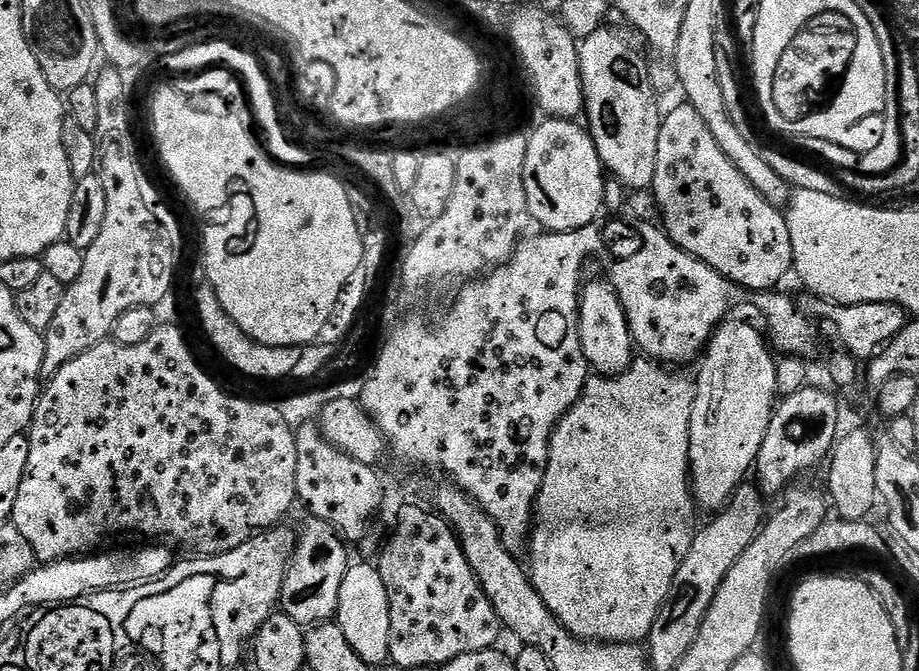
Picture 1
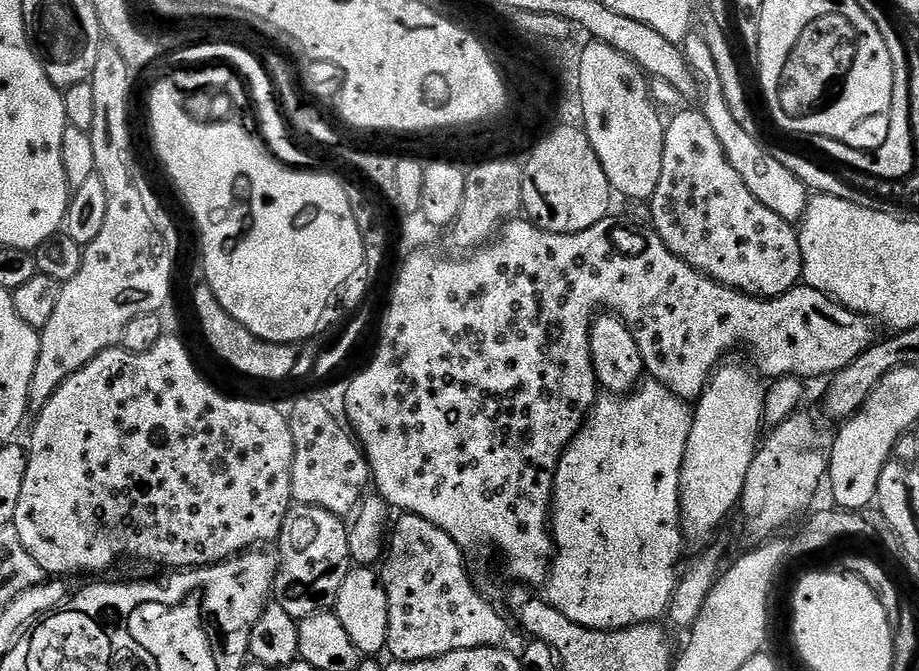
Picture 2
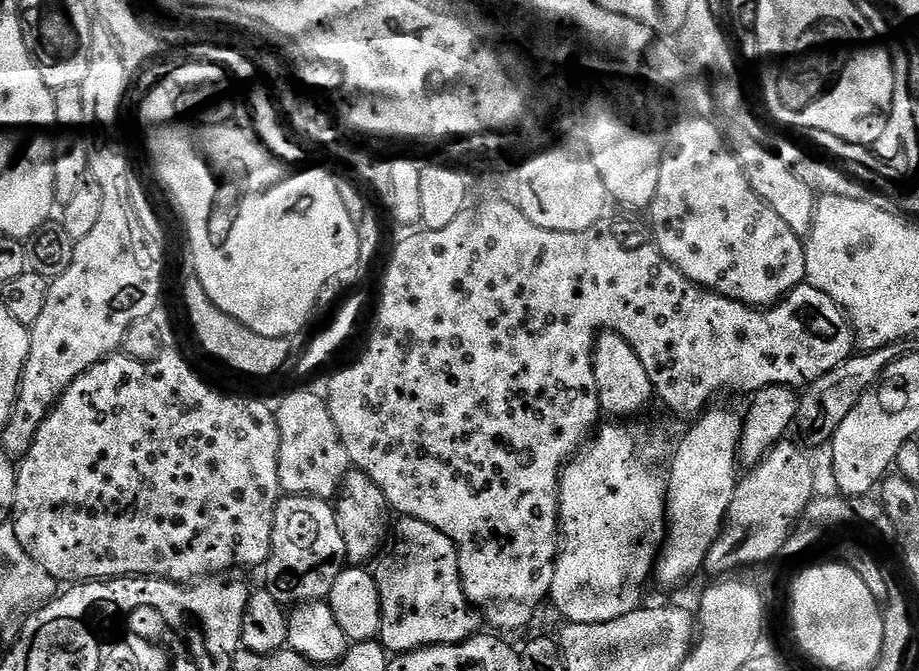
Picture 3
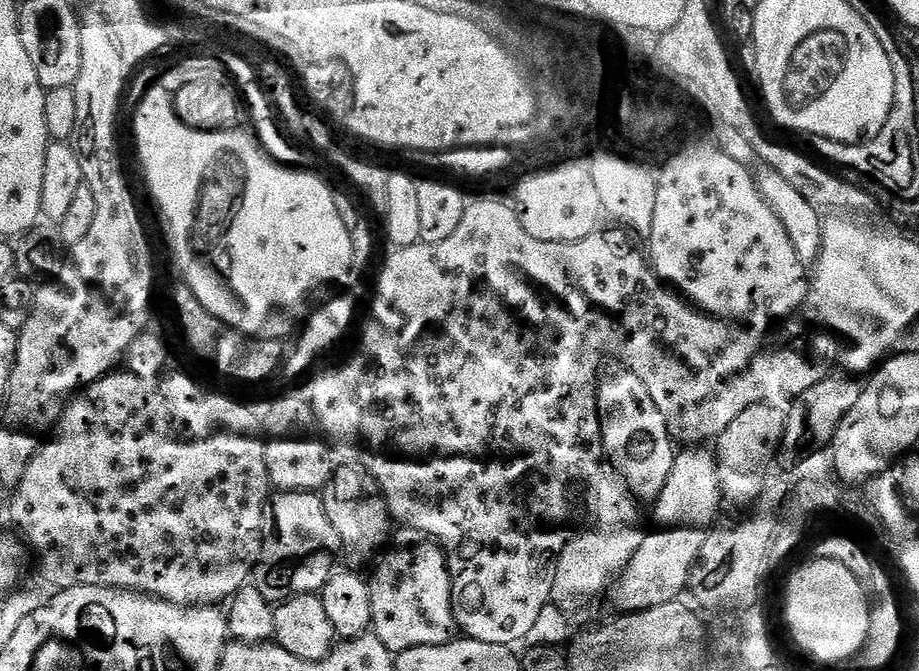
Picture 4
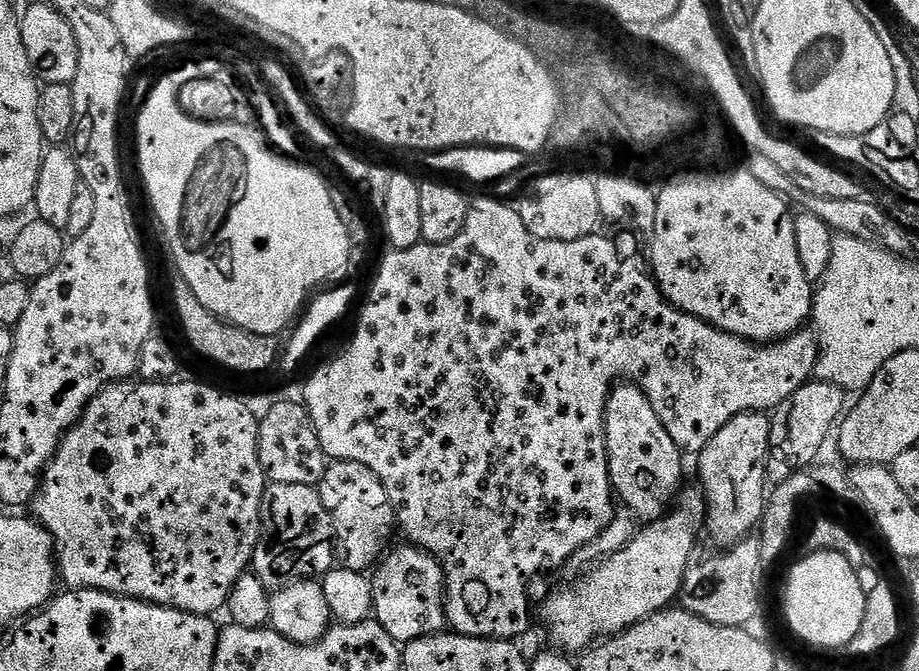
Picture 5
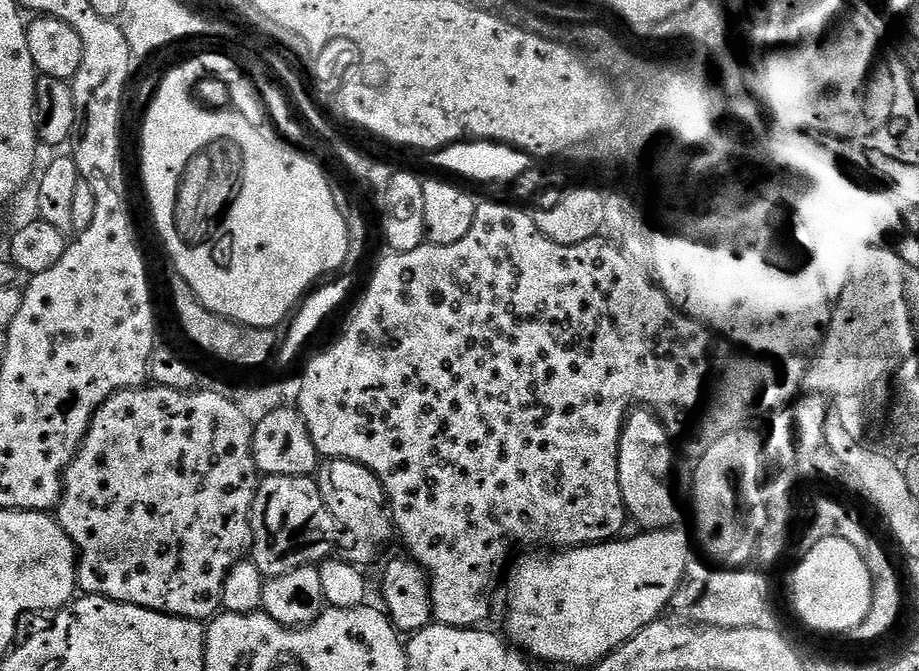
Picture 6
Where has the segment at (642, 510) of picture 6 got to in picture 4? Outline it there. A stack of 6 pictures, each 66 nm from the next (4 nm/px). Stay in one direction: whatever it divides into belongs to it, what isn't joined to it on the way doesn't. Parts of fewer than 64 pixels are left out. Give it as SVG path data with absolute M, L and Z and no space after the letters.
M605 363L596 381L596 401L600 436L611 467L623 478L637 501L655 502L670 478L677 449L668 433L666 418L662 418L662 410L654 406L654 398L650 398L650 390L646 390L646 382L624 364Z

